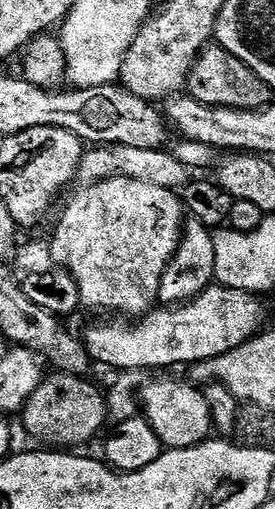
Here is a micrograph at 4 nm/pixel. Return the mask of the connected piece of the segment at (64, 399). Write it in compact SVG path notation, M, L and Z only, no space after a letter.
M49 374L46 375L45 379L41 381L41 385L39 386L39 390L35 390L35 394L31 394L31 398L25 403L25 407L23 409L23 417L25 416L25 428L30 432L31 435L34 436L37 440L42 440L42 445L52 446L57 450L77 450L80 444L89 444L93 439L96 438L97 435L101 432L101 427L104 426L105 420L108 421L110 419L109 410L107 407L107 396L104 391L100 392L99 389L96 388L95 385L92 384L92 379L82 378L80 376L66 376L64 374Z

